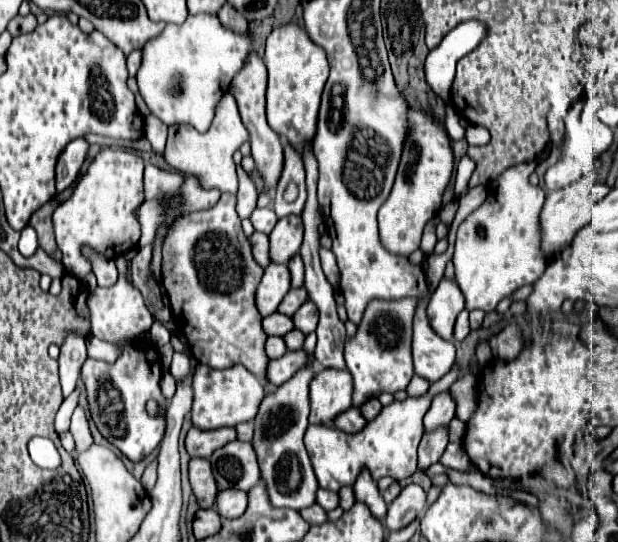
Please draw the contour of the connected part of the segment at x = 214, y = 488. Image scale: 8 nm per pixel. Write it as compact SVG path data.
M191 459L189 463L189 479L193 493L201 505L201 509L213 509L219 493L219 485L213 477L213 469L209 459Z

